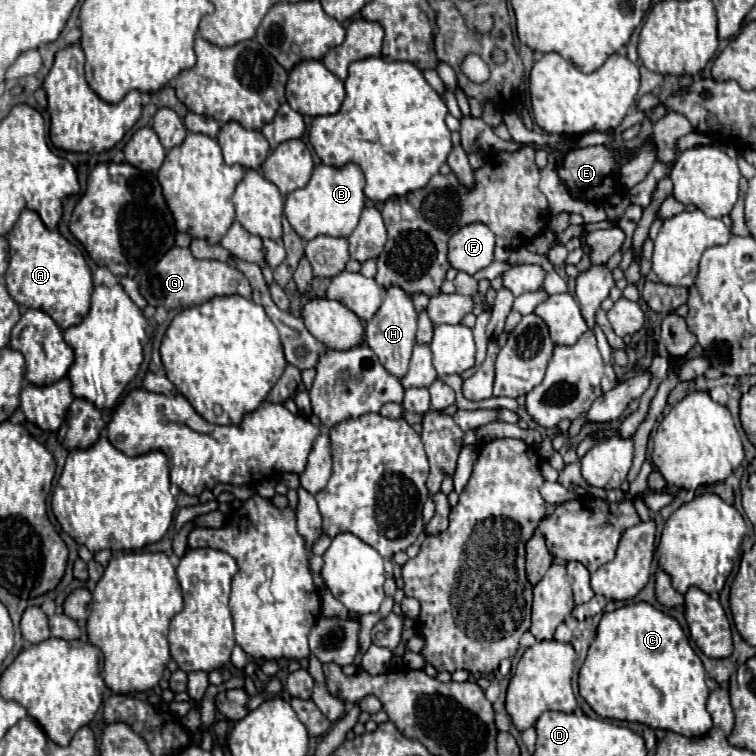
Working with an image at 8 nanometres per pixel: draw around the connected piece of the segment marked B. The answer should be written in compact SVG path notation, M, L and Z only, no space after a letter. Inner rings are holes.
M328 165L314 167L314 173L306 187L292 191L284 203L284 215L290 221L292 229L306 241L328 235L328 237L348 237L354 227L358 225L360 213L366 205L364 189L364 175L360 167L346 165L342 169L334 169Z

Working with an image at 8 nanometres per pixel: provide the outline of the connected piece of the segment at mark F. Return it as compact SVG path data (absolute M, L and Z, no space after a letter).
M470 223L448 241L448 261L468 275L486 269L494 261L494 233L482 223Z

